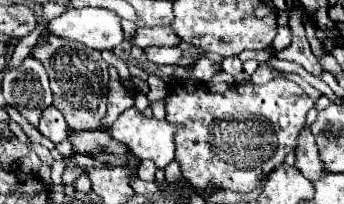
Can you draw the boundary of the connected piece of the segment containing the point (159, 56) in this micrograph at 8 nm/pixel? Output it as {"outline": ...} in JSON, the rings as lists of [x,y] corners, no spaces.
{"outline":[[[155,46],[155,48],[143,48],[145,56],[149,62],[155,64],[177,64],[181,60],[181,50],[177,46],[165,48],[165,46]]]}

